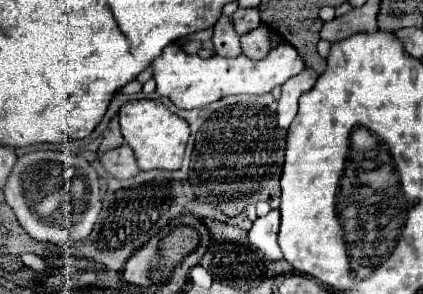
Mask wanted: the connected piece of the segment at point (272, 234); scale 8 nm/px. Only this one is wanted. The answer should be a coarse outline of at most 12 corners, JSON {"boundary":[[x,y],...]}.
{"boundary":[[280,211],[258,217],[248,241],[264,257],[278,261]]}

